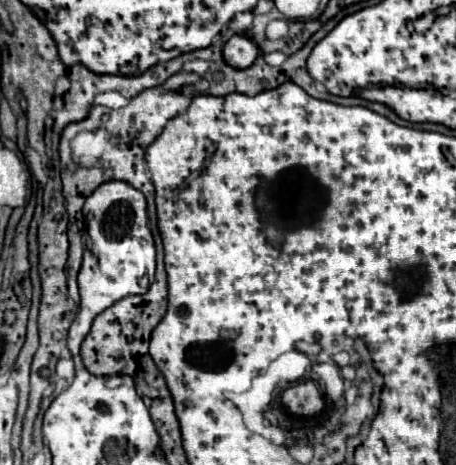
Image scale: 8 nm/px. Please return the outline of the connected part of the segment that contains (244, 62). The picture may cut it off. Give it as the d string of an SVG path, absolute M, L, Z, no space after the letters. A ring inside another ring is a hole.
M243 34L231 36L223 46L223 60L233 68L249 68L257 56L259 56L259 48L251 42L249 36Z

